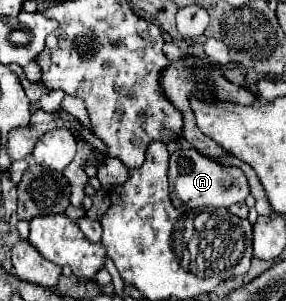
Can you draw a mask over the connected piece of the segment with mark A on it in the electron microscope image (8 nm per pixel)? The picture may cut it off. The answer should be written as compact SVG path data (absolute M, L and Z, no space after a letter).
M180 148L170 156L168 180L170 180L170 200L178 210L200 206L228 208L230 204L244 202L244 198L250 194L246 176L242 174L240 168L224 168L212 158L202 156L194 148Z

